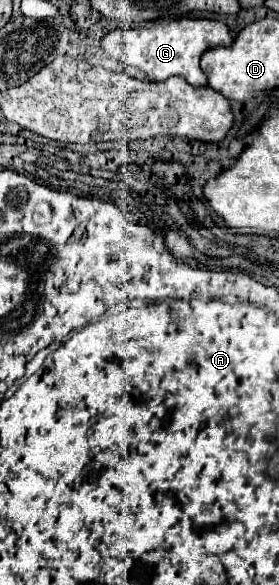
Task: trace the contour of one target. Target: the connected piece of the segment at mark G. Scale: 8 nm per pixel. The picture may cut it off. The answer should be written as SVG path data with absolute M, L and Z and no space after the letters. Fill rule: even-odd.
M179 18L179 20L159 20L149 28L129 28L113 30L101 40L101 48L117 58L121 64L135 66L145 72L151 80L163 82L171 76L183 76L191 86L205 86L207 78L199 68L203 52L215 46L231 46L233 34L223 22L217 20L199 20L199 18Z

